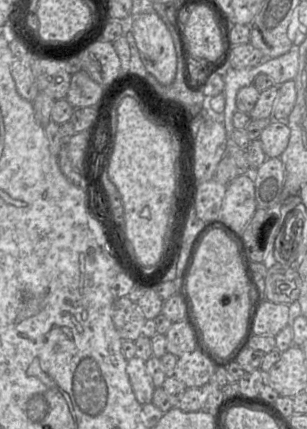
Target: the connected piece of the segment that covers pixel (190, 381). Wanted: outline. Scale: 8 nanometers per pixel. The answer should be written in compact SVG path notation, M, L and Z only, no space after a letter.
M198 350L179 356L174 376L186 387L201 388L212 380L216 368Z

